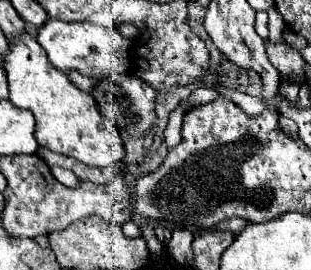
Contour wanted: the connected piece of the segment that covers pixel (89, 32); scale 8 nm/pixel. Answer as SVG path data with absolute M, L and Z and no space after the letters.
M48 20L38 30L36 40L46 50L50 64L58 70L76 68L86 76L118 76L118 28L114 26Z

